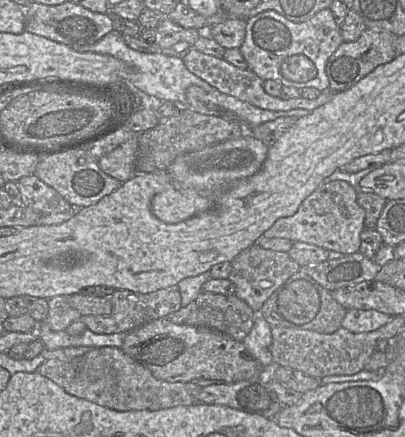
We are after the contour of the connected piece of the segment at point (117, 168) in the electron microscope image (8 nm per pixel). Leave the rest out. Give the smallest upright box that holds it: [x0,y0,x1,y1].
[97,135,137,183]

